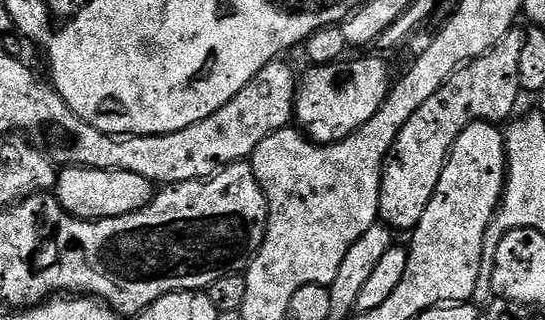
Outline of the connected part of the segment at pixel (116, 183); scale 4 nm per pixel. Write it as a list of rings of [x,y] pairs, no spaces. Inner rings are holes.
[[[65,167],[59,173],[56,197],[59,204],[73,218],[119,218],[128,216],[140,208],[144,208],[153,200],[156,193],[155,183],[144,180],[144,176],[136,176],[136,172],[112,172],[96,168]]]

